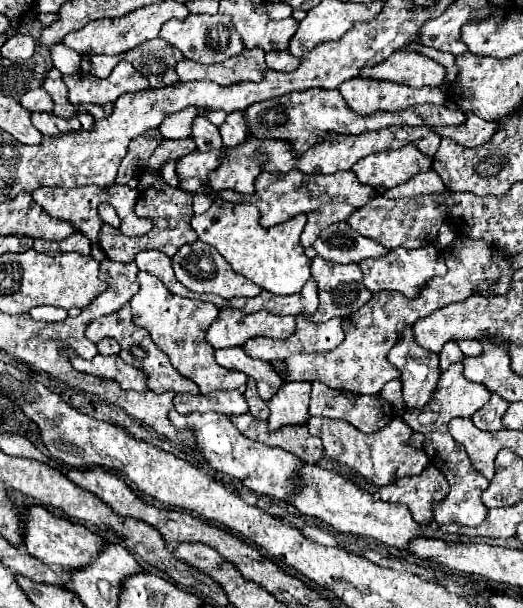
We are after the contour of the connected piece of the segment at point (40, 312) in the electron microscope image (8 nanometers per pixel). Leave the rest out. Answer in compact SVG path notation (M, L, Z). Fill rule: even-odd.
M34 307L34 309L30 309L30 317L34 317L36 321L58 323L68 317L68 311L60 309L60 307Z

